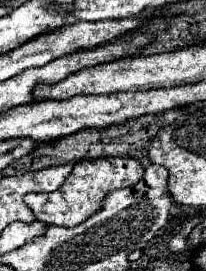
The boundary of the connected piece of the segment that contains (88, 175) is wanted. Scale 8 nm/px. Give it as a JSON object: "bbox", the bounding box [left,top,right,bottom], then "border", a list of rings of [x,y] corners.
{"bbox":[25,158,145,228],"border":[[[97,158],[97,160],[81,160],[73,166],[71,174],[67,176],[65,184],[51,192],[51,194],[27,194],[25,202],[33,210],[35,218],[45,222],[45,224],[55,224],[55,226],[65,226],[73,228],[81,222],[85,222],[89,216],[93,216],[97,210],[101,210],[103,200],[109,190],[117,188],[127,188],[133,186],[141,180],[145,172],[145,166],[139,160],[133,158]]]}

